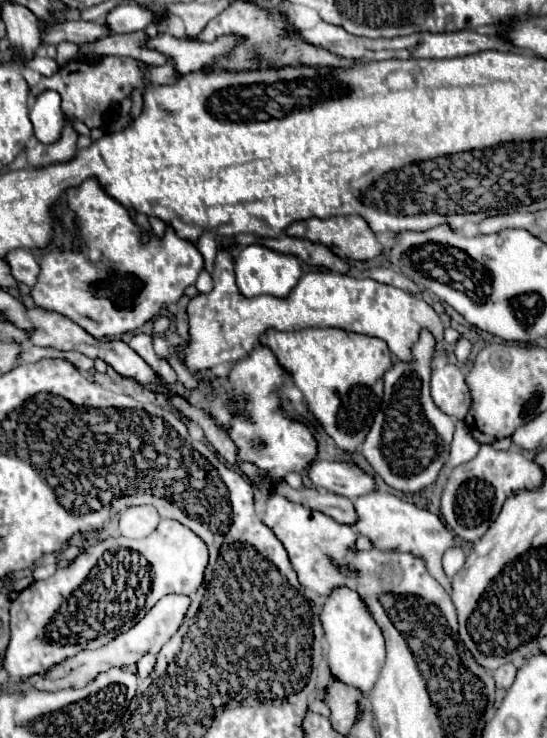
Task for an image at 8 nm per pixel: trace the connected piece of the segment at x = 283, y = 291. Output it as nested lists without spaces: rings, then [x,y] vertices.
[[[253,244],[253,246],[245,246],[239,252],[235,260],[235,276],[237,276],[237,288],[245,298],[255,298],[261,294],[271,294],[275,298],[287,298],[293,286],[301,278],[301,266],[295,256],[277,254],[269,248]]]

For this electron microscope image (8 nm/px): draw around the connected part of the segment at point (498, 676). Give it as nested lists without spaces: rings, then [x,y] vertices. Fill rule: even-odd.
[[[503,664],[503,666],[499,666],[499,668],[493,672],[495,686],[497,686],[499,690],[507,690],[507,688],[513,684],[513,680],[515,680],[515,672],[517,672],[517,668],[515,668],[513,664]]]

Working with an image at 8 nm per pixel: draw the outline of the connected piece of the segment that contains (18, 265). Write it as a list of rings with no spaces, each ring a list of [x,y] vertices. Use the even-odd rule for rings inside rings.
[[[13,250],[7,256],[7,264],[11,266],[11,272],[17,282],[27,284],[33,288],[37,284],[37,274],[41,272],[37,258],[27,250]]]

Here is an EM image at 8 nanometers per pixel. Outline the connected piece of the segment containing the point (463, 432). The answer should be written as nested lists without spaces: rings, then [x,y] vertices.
[[[457,422],[457,430],[455,430],[455,438],[453,438],[453,450],[449,456],[447,466],[459,466],[463,462],[469,462],[475,454],[479,452],[479,442],[469,434],[469,430],[465,428],[463,422]]]

